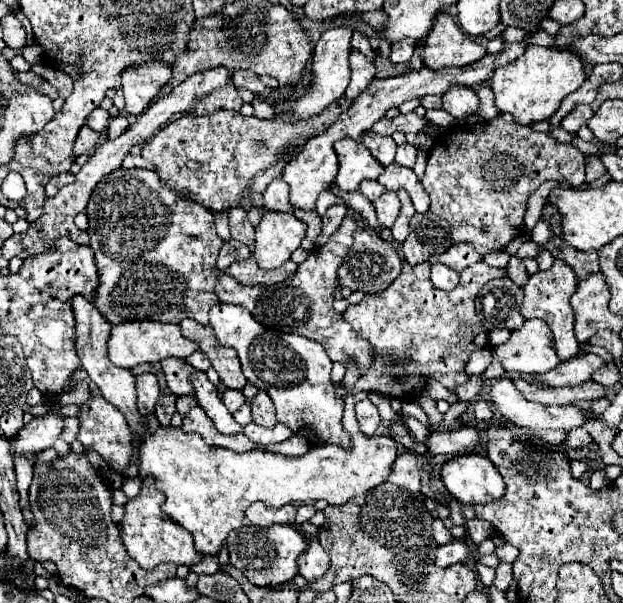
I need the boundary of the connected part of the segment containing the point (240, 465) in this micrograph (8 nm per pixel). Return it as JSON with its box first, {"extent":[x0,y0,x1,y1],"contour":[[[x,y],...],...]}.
{"extent":[139,392,397,554],"contour":[[[367,392],[349,396],[343,412],[343,430],[351,438],[351,448],[315,446],[305,456],[289,458],[283,454],[249,450],[237,454],[221,446],[209,446],[201,436],[187,434],[175,426],[159,426],[155,434],[139,444],[139,478],[149,474],[166,493],[162,510],[177,524],[193,534],[195,548],[201,554],[219,554],[227,534],[241,526],[249,504],[261,500],[267,506],[311,504],[311,500],[327,500],[341,506],[379,484],[387,482],[391,464],[397,458],[397,442],[391,436],[363,436],[355,418],[355,402]]]}

